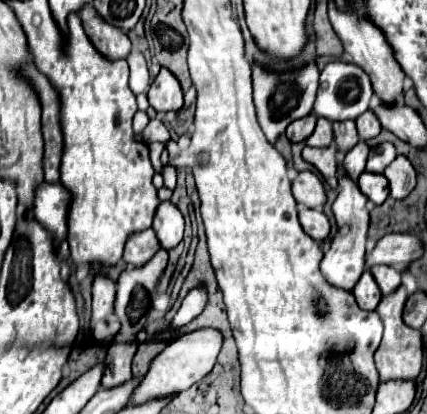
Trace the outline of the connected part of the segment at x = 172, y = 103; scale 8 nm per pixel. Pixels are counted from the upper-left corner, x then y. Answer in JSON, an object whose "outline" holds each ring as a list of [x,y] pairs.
{"outline":[[[161,69],[159,75],[155,77],[151,89],[149,89],[149,103],[153,109],[159,113],[167,111],[179,111],[183,107],[183,91],[181,85],[177,83],[175,75],[167,69]]]}

